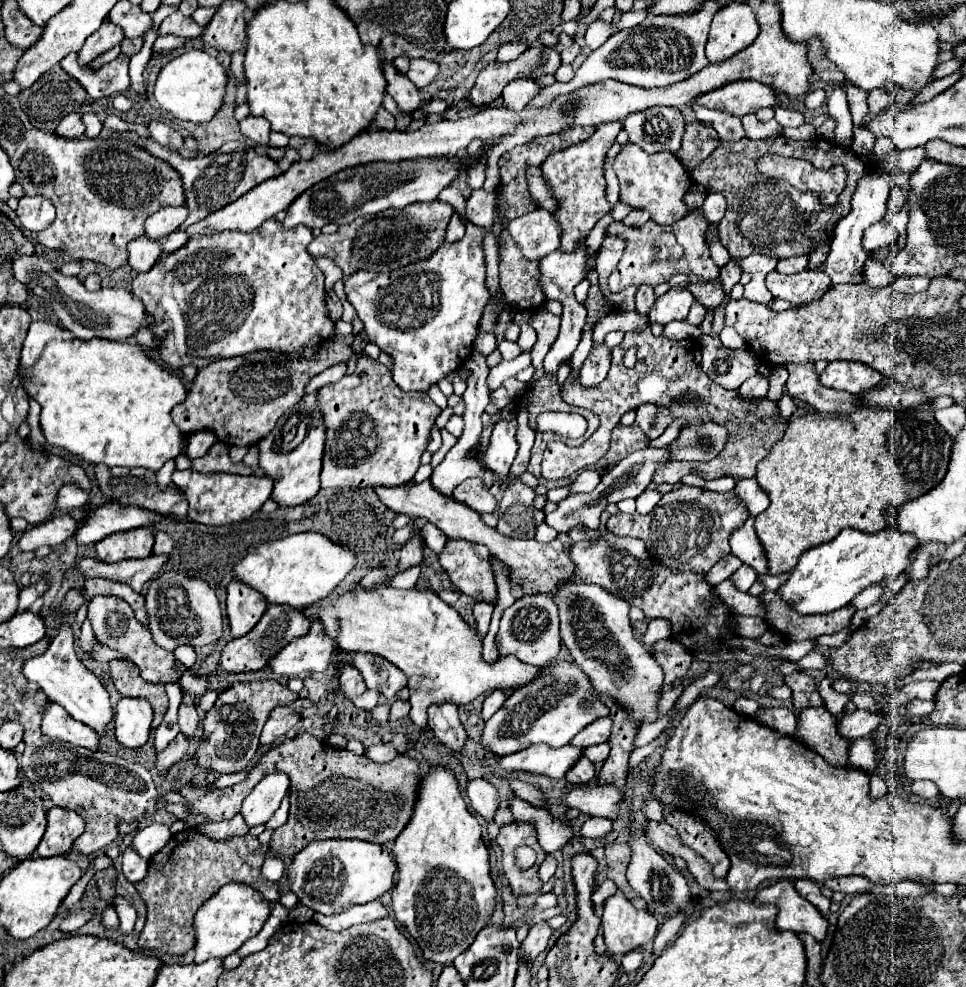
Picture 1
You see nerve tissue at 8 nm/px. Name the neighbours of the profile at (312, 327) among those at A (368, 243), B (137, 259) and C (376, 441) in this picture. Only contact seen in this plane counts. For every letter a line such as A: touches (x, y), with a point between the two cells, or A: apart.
A: touches (307, 249)
B: touches (153, 264)
C: apart

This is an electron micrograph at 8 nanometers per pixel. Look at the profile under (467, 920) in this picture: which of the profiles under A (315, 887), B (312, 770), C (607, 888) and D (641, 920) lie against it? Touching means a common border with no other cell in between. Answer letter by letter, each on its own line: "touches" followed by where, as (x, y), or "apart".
A: touches (394, 860)
B: touches (413, 808)
C: apart
D: apart

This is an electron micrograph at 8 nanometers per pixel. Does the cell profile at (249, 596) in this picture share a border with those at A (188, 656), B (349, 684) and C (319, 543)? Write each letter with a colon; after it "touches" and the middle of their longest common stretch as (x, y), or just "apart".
A: apart
B: apart
C: touches (254, 588)

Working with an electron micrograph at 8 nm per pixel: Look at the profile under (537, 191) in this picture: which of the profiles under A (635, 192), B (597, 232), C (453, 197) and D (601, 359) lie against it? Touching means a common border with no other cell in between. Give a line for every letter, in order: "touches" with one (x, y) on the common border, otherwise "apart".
A: apart
B: apart
C: apart
D: apart

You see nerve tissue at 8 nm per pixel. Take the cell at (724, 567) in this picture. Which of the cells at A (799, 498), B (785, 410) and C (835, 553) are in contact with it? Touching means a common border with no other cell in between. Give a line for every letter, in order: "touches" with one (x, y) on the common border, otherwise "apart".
A: apart
B: apart
C: apart

